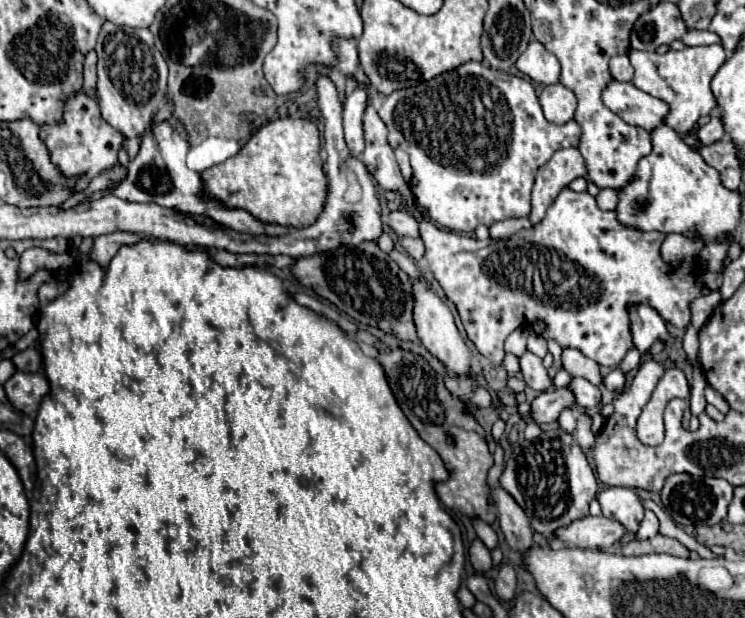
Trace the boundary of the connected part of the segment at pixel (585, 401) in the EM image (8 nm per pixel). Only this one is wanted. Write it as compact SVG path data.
M572 377L568 383L568 389L574 393L574 399L578 405L582 405L586 409L600 405L600 389L596 385L592 385L588 379Z

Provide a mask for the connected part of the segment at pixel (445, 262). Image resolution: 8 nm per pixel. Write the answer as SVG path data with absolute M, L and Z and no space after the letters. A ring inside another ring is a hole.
M370 99L370 107L366 107L366 115L362 117L362 127L364 127L364 141L366 141L366 147L360 157L362 163L366 165L370 175L378 181L380 187L398 191L402 195L404 207L418 221L420 237L426 247L424 257L428 259L434 277L446 291L448 299L456 305L464 329L468 333L468 339L494 365L502 365L504 339L516 327L530 325L542 319L546 323L544 339L556 339L562 347L576 347L602 367L616 367L626 355L626 351L632 349L632 335L630 335L630 321L628 321L630 303L644 303L656 307L666 321L684 329L690 323L690 301L708 293L708 289L696 285L698 277L692 275L696 273L694 259L684 259L678 267L670 267L660 257L660 245L664 241L662 233L644 233L620 225L616 221L616 213L600 211L594 197L588 191L576 193L568 187L562 189L556 201L550 205L542 223L526 231L518 231L516 235L504 241L494 241L494 239L478 241L468 235L460 235L448 229L438 229L432 221L426 219L426 211L422 211L422 207L414 203L410 187L400 175L398 163L394 159L394 151L386 141L388 129L378 117L372 99ZM456 249L478 249L478 251L456 253Z

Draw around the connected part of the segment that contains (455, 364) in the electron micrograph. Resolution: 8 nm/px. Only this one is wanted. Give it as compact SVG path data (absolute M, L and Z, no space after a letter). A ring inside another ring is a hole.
M426 279L412 281L412 287L414 287L414 323L416 323L418 339L450 371L454 371L456 375L468 375L470 373L470 359L472 359L472 355L470 355L462 335L458 333L458 327L454 323L454 317L452 317L448 305L430 289Z

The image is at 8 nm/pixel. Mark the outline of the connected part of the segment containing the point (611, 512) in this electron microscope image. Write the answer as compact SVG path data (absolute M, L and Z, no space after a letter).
M608 487L606 491L598 493L598 501L604 517L612 517L614 521L622 523L628 533L638 531L638 525L644 517L644 507L640 503L640 497L632 489Z

